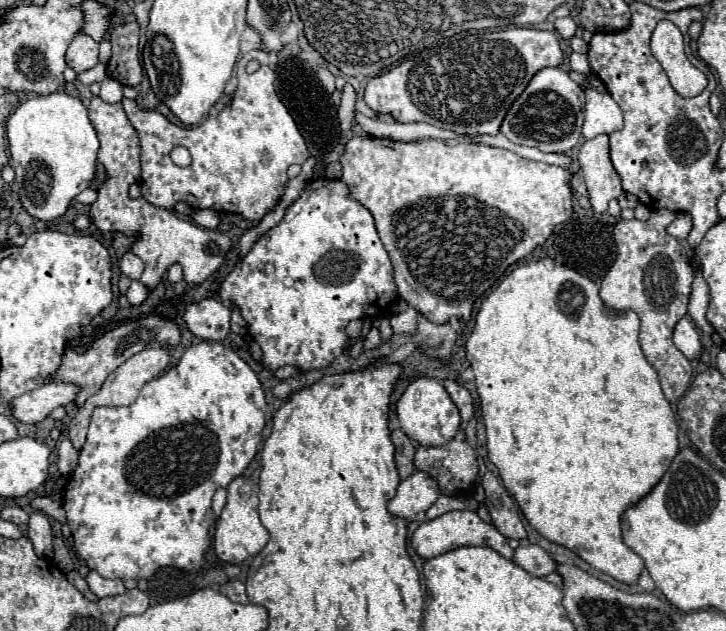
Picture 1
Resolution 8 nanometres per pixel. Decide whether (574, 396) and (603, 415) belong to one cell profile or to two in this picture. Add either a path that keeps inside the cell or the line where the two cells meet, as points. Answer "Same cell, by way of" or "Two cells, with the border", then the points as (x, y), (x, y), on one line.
Same cell, by way of (588, 410)

